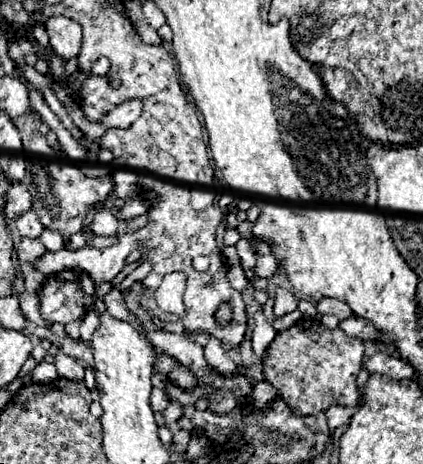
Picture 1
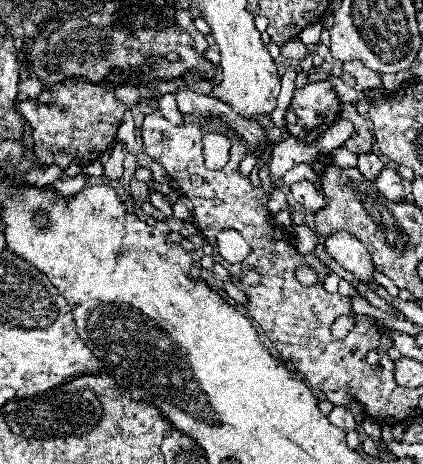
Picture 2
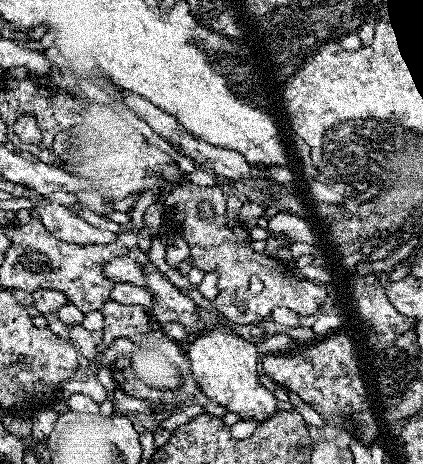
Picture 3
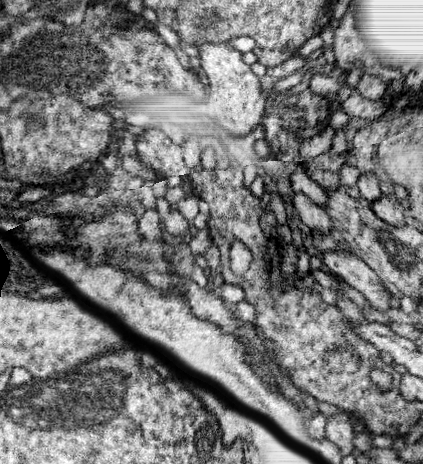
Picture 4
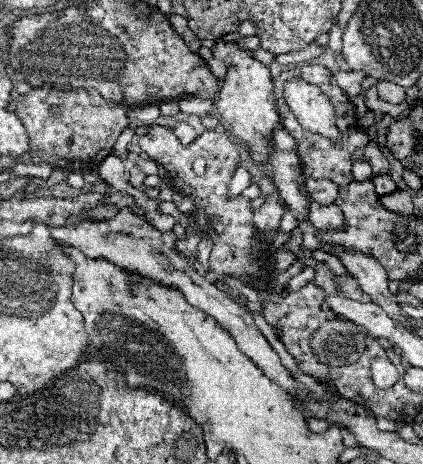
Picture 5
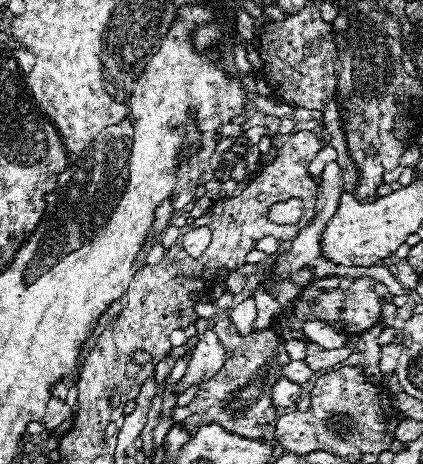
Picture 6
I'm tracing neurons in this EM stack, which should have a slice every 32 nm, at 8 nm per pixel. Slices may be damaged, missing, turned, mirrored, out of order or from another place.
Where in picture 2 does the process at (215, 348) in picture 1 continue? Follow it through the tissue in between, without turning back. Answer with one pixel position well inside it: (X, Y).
(169, 108)

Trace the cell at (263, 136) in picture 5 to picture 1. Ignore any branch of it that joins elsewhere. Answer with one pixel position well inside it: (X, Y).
(123, 357)

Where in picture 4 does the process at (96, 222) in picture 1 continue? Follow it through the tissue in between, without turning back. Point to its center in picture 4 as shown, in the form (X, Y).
(316, 219)

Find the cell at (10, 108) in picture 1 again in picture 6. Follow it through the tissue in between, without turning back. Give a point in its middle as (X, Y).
(175, 437)

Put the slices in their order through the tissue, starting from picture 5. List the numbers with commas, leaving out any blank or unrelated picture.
5, 3, 4, 6, 2, 1

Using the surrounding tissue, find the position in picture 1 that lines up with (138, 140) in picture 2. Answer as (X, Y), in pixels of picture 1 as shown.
(251, 320)

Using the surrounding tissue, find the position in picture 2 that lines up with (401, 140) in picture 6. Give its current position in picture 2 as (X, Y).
(167, 23)

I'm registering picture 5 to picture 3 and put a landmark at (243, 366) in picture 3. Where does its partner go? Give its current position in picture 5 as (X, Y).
(232, 90)

